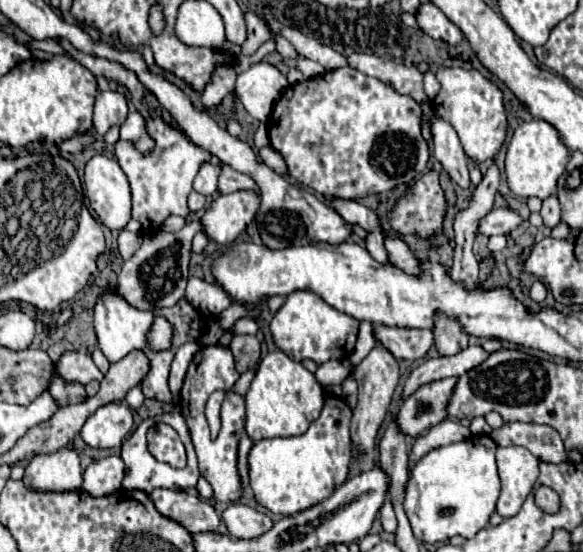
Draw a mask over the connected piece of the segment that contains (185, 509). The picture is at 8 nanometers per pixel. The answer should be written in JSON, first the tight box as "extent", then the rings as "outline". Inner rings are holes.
{"extent":[150,488,220,534],"outline":[[[160,488],[152,492],[150,498],[162,516],[182,524],[192,534],[216,532],[220,526],[220,516],[216,510],[208,502],[202,502],[198,496]]]}

